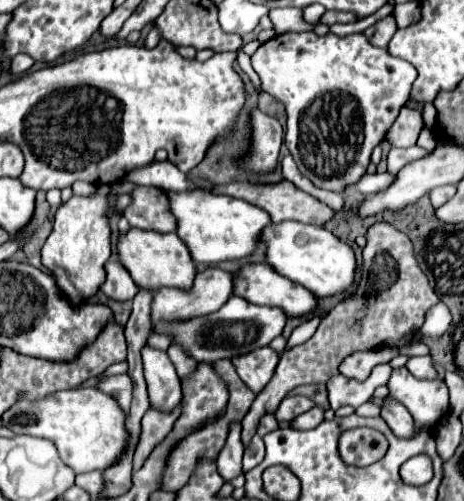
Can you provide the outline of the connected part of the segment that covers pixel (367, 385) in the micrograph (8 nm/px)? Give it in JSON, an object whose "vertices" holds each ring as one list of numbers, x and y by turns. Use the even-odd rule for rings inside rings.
{"vertices":[[377,365,373,367,371,375,365,381,357,381,357,379,349,379,345,375,335,375,327,381,327,391,329,391,329,403,331,409,337,411,343,405,351,405,351,407,359,407,361,403,369,401,373,391,379,385,387,385,387,379,391,375,391,365]]}

